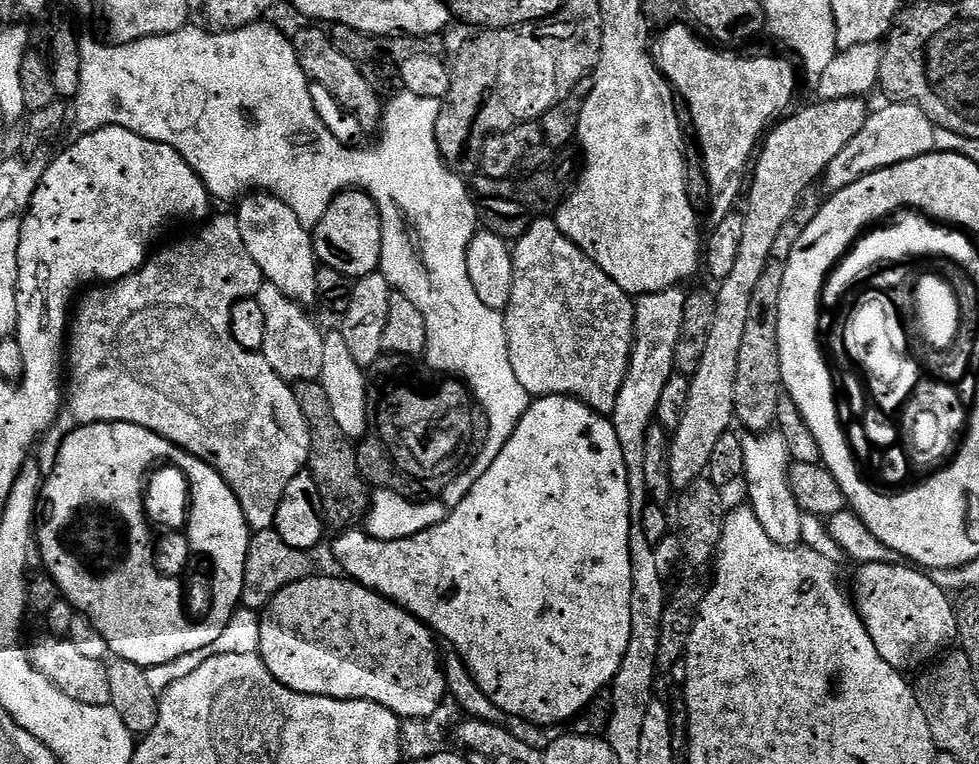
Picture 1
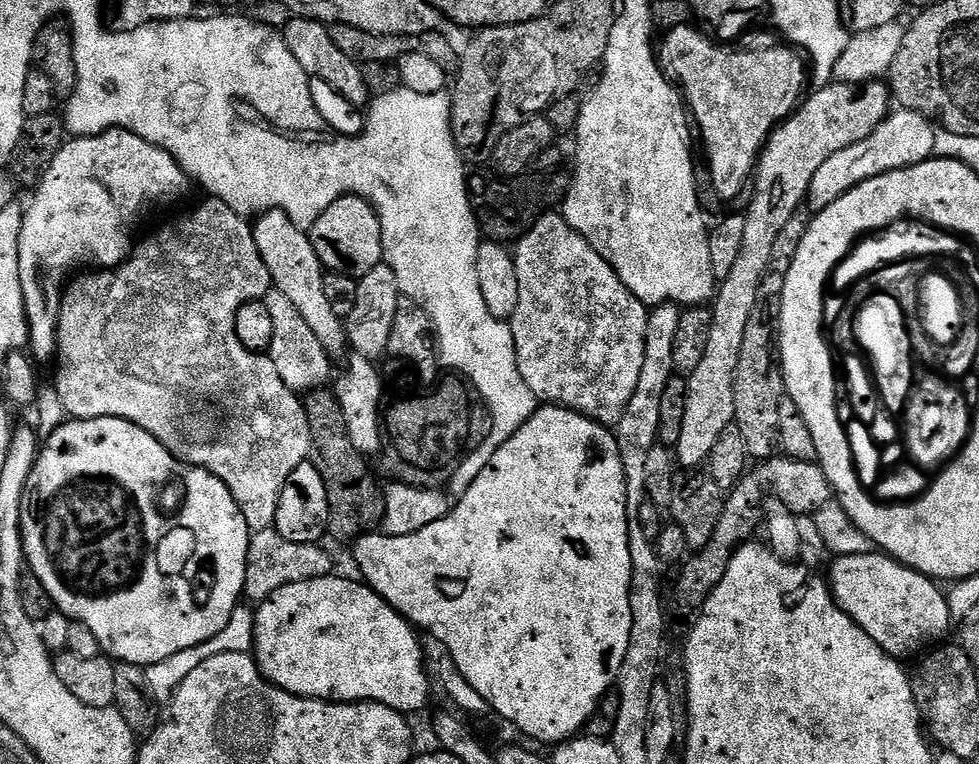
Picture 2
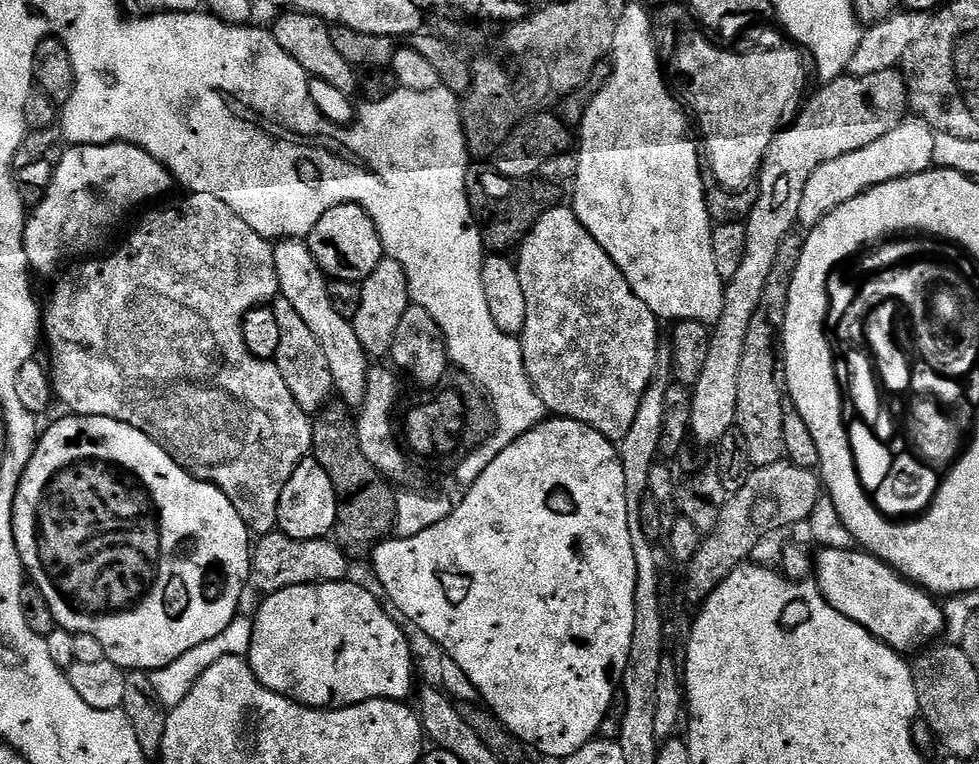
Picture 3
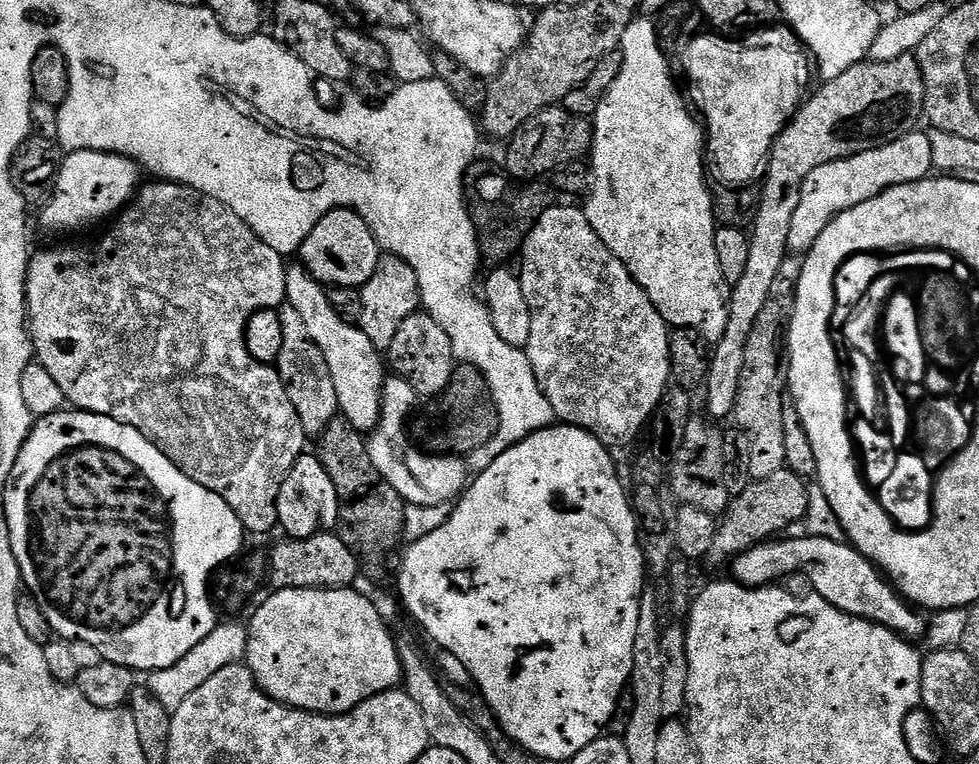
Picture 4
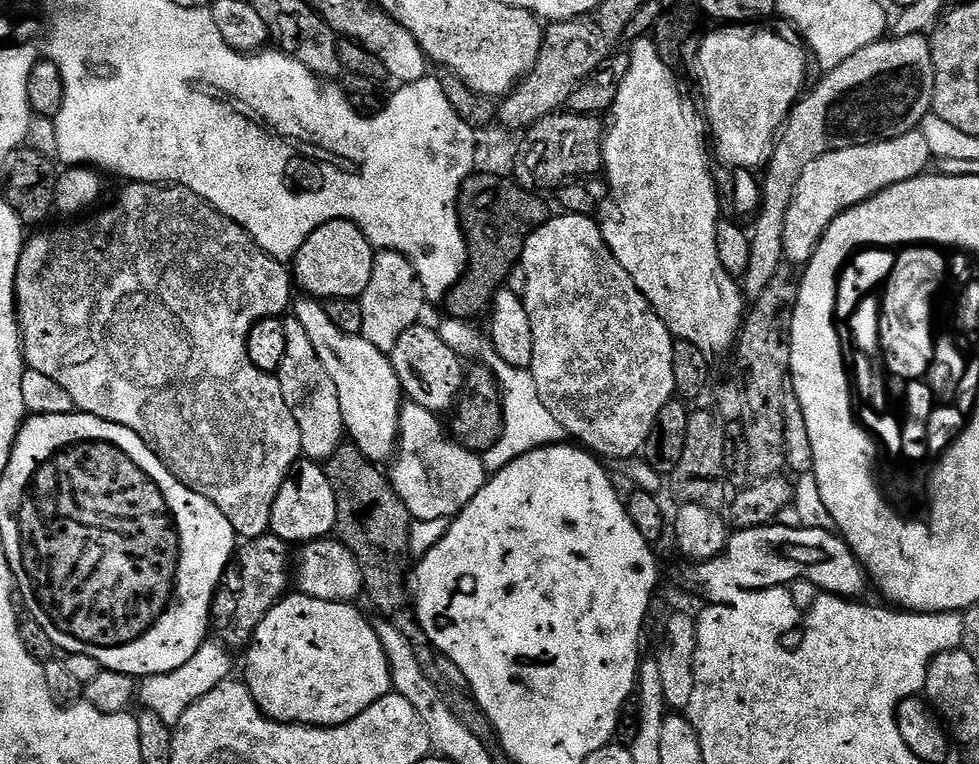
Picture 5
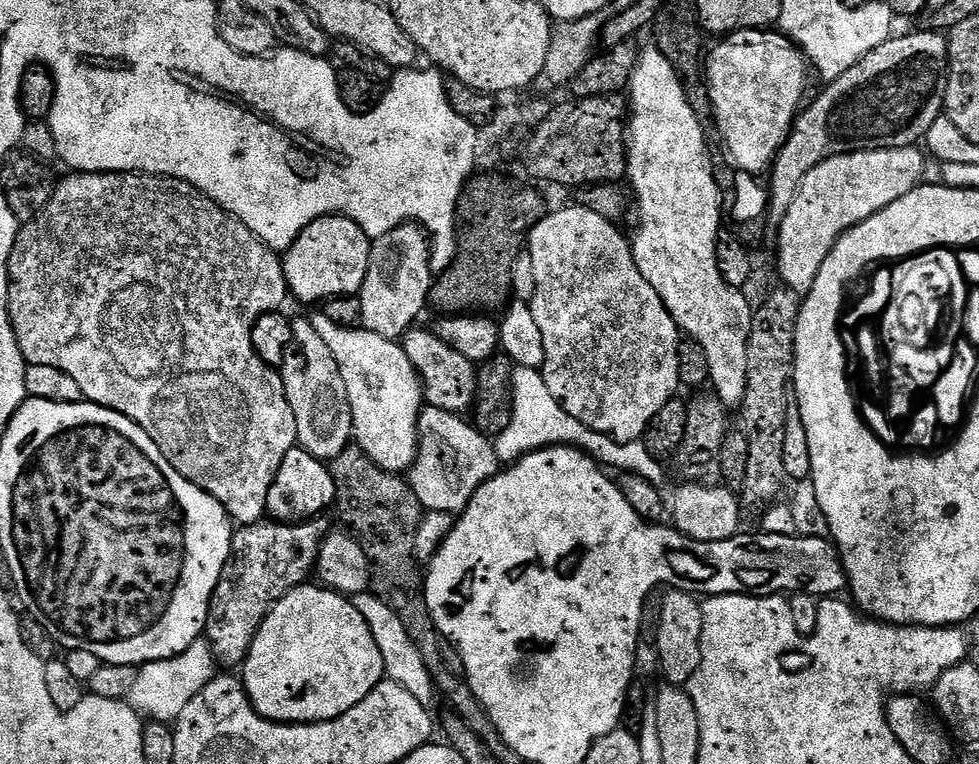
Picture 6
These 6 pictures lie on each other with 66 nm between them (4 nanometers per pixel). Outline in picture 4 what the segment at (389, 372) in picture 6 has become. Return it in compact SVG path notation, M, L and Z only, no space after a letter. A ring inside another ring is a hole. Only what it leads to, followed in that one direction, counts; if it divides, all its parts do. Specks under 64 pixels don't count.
M303 266L288 268L286 274L287 307L298 310L310 338L322 350L326 366L330 366L330 378L334 378L334 394L338 394L339 415L349 420L362 434L371 433L380 420L380 394L384 391L386 364L381 349L366 338L356 324L347 324L330 307L325 285L318 283ZM381 360L381 361L380 361Z

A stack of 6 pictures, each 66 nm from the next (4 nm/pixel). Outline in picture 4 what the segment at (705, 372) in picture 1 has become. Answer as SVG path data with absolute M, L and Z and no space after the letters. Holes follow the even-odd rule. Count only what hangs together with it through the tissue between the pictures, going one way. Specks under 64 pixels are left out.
M912 54L893 61L865 59L863 64L850 66L850 70L838 74L838 78L821 85L813 96L811 93L803 101L802 107L792 117L792 123L776 139L766 161L766 171L762 176L764 189L760 192L756 221L750 227L750 258L746 261L742 278L731 285L726 330L711 349L708 378L702 392L704 404L708 407L707 415L716 422L720 422L723 416L731 417L736 411L742 362L746 362L746 342L750 330L754 330L762 305L766 298L770 298L770 286L778 274L778 266L782 266L789 255L790 221L794 219L806 174L818 170L818 166L826 166L826 162L877 148L879 144L887 144L889 140L904 135L915 125L912 123L916 119L921 119L924 111L922 70Z

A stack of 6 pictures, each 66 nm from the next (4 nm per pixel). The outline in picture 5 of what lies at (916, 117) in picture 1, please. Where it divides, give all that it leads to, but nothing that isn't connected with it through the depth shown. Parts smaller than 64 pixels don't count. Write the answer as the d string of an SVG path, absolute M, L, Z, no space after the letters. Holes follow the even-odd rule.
M915 131L897 140L869 144L867 148L832 152L829 156L818 158L818 162L806 166L802 178L798 178L794 198L786 210L785 261L792 266L807 265L828 227L839 216L866 203L880 192L887 192L889 188L925 175L929 171L928 160L932 159L932 151L930 146L926 146L926 138L919 131Z

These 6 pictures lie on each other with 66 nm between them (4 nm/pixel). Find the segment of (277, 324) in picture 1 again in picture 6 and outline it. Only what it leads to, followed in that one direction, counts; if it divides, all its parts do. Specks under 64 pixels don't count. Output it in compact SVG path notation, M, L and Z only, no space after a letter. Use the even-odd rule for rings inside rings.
M311 319L292 320L292 346L278 371L286 390L286 402L294 410L297 445L325 462L338 458L354 440L350 398L346 398L346 382L342 382L338 362L334 362L330 346L318 338Z

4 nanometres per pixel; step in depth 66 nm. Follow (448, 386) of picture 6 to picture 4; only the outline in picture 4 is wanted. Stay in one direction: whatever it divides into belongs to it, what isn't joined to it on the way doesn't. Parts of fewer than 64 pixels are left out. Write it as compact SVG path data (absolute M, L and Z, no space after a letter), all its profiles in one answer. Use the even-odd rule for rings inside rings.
M423 310L410 314L410 318L406 318L402 326L398 326L398 334L394 334L394 342L390 342L386 350L386 360L391 371L393 368L396 371L393 373L405 380L417 397L435 398L445 392L457 366L446 330L442 330L442 326L438 326L438 322L434 322L434 318Z

